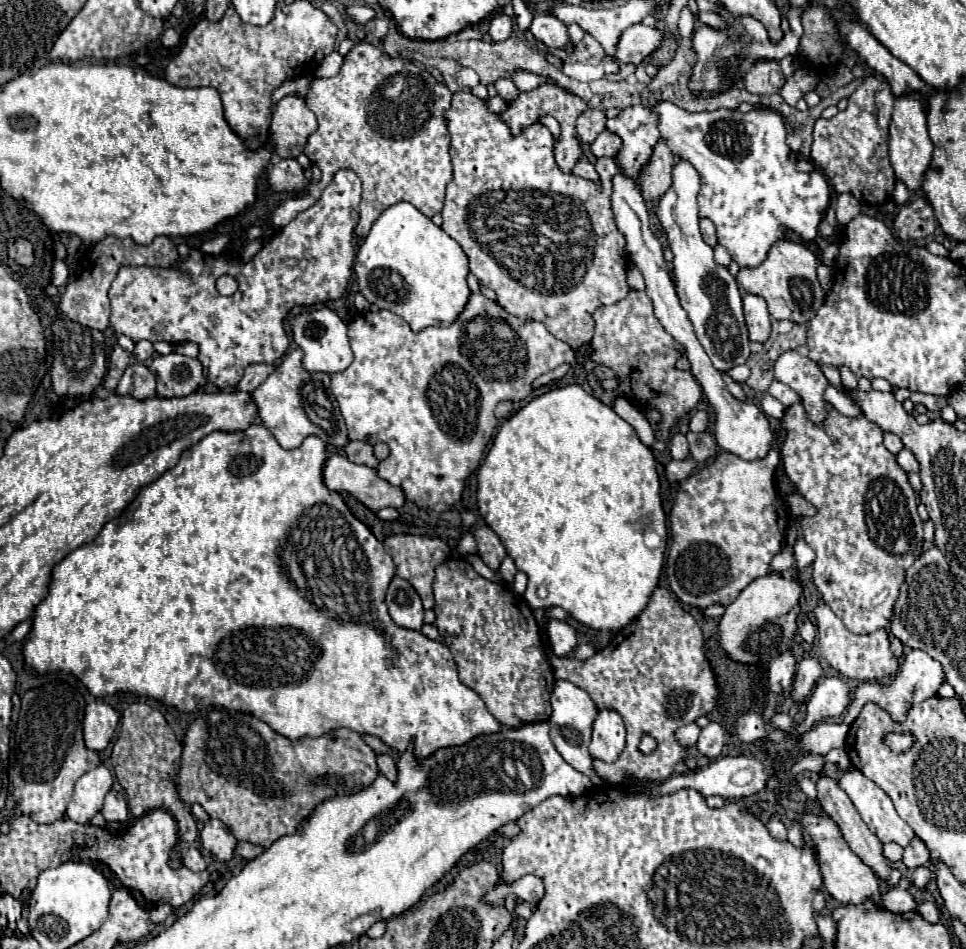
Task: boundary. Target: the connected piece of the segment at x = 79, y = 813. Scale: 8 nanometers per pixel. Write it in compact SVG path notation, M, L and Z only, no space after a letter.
M105 765L87 771L77 783L73 799L67 807L67 817L75 823L89 823L89 819L101 811L103 799L113 785L113 777Z

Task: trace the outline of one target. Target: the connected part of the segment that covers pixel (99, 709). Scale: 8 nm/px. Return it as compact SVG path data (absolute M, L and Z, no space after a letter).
M93 701L85 707L85 719L83 719L83 737L85 745L93 751L103 751L115 733L115 727L119 723L119 713L103 703Z

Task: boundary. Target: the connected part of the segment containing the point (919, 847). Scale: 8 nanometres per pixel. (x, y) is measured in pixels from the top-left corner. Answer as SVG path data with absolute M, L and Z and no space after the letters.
M917 837L905 847L903 851L903 863L909 867L909 869L917 869L925 863L929 863L929 853L927 853L927 847L923 845L923 841L919 841Z

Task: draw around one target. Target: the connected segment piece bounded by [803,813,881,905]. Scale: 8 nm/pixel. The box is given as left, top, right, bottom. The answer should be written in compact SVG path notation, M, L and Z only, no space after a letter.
M809 813L809 815L803 815L803 825L805 825L805 831L811 835L815 851L819 855L823 885L831 893L831 897L835 897L841 903L853 903L853 905L863 903L865 899L873 899L877 905L881 905L881 891L879 891L877 875L849 849L837 823L831 817Z

